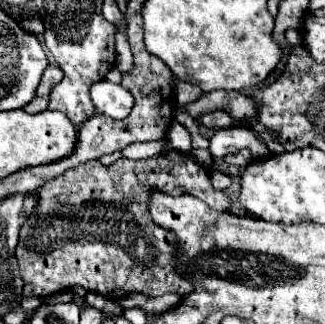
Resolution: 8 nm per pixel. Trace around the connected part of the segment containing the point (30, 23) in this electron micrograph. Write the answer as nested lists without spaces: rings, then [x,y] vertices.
[[[35,16],[35,18],[29,18],[29,20],[23,20],[21,26],[25,30],[29,30],[31,34],[43,34],[45,30],[45,24],[43,24],[43,18],[41,16]]]

